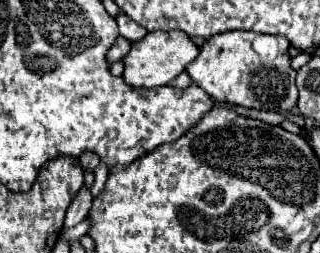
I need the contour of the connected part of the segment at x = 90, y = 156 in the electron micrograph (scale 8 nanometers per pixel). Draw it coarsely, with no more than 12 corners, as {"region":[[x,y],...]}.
{"region":[[87,151],[79,159],[83,172],[93,172],[100,163],[95,152]]}

